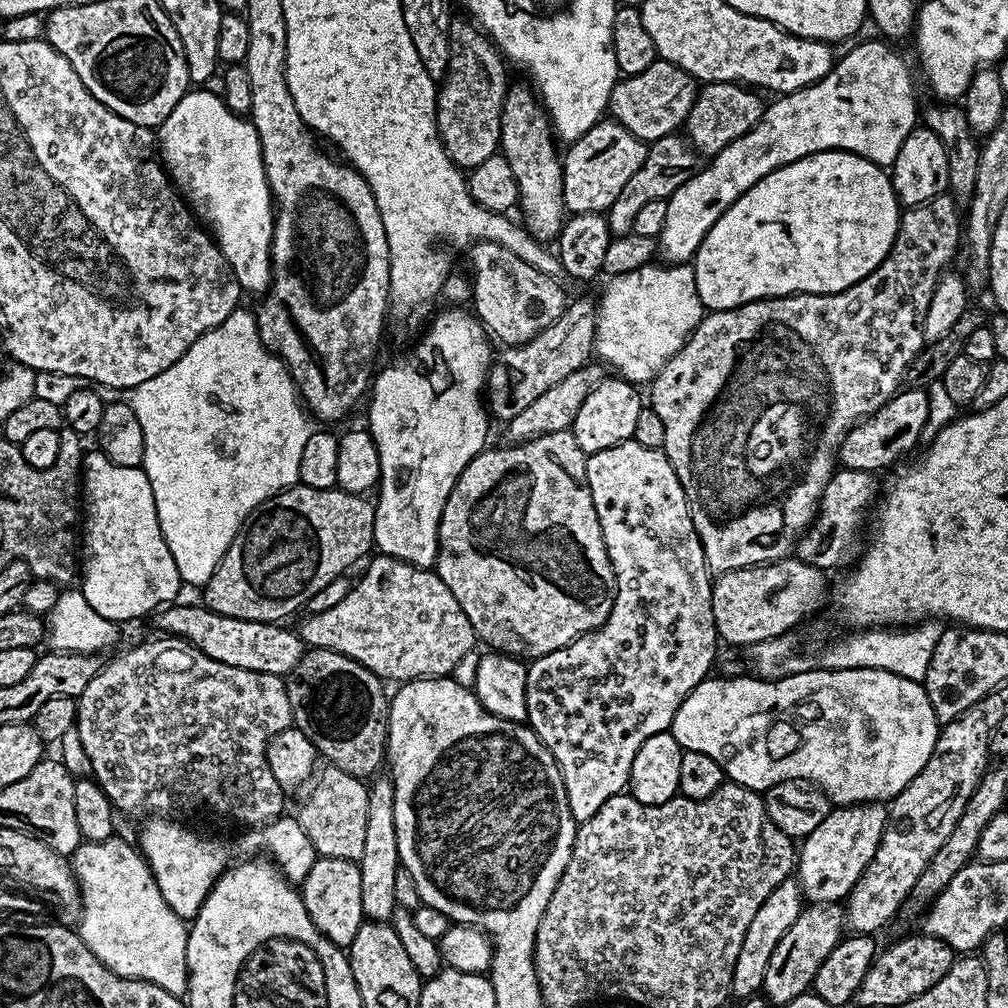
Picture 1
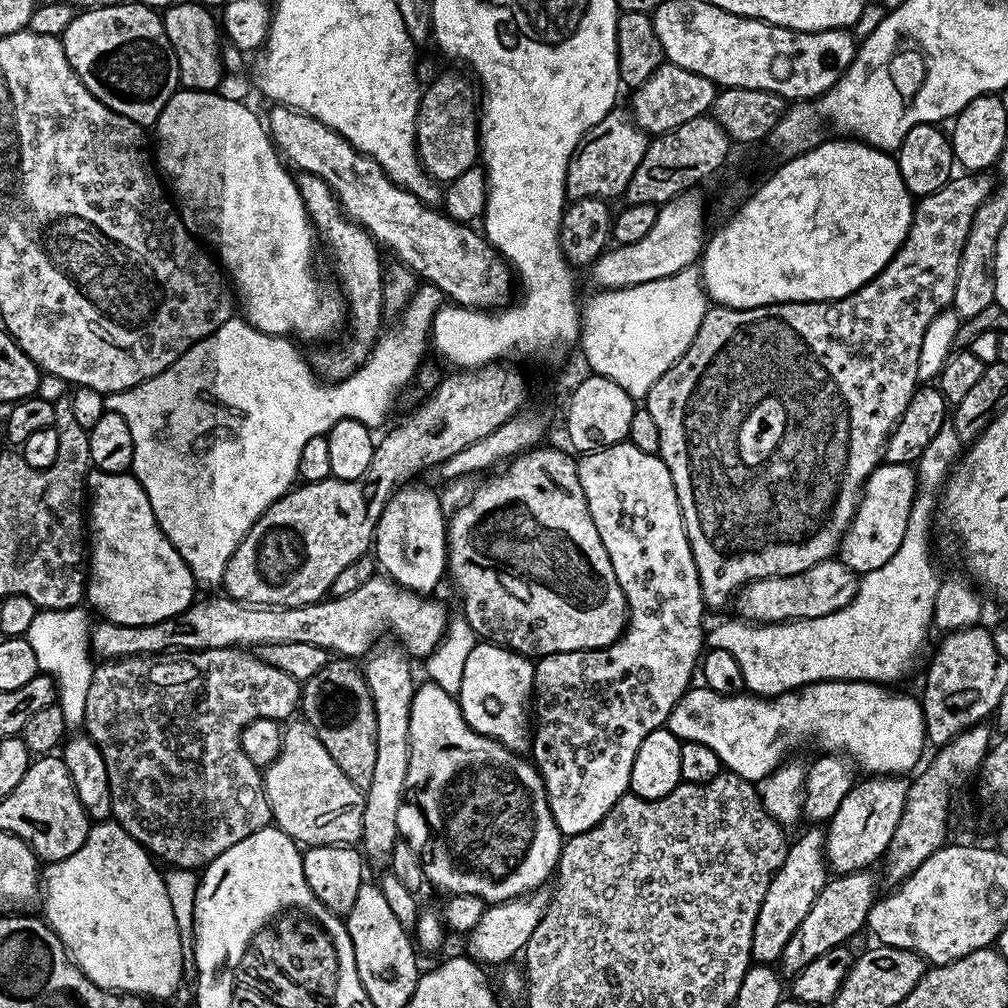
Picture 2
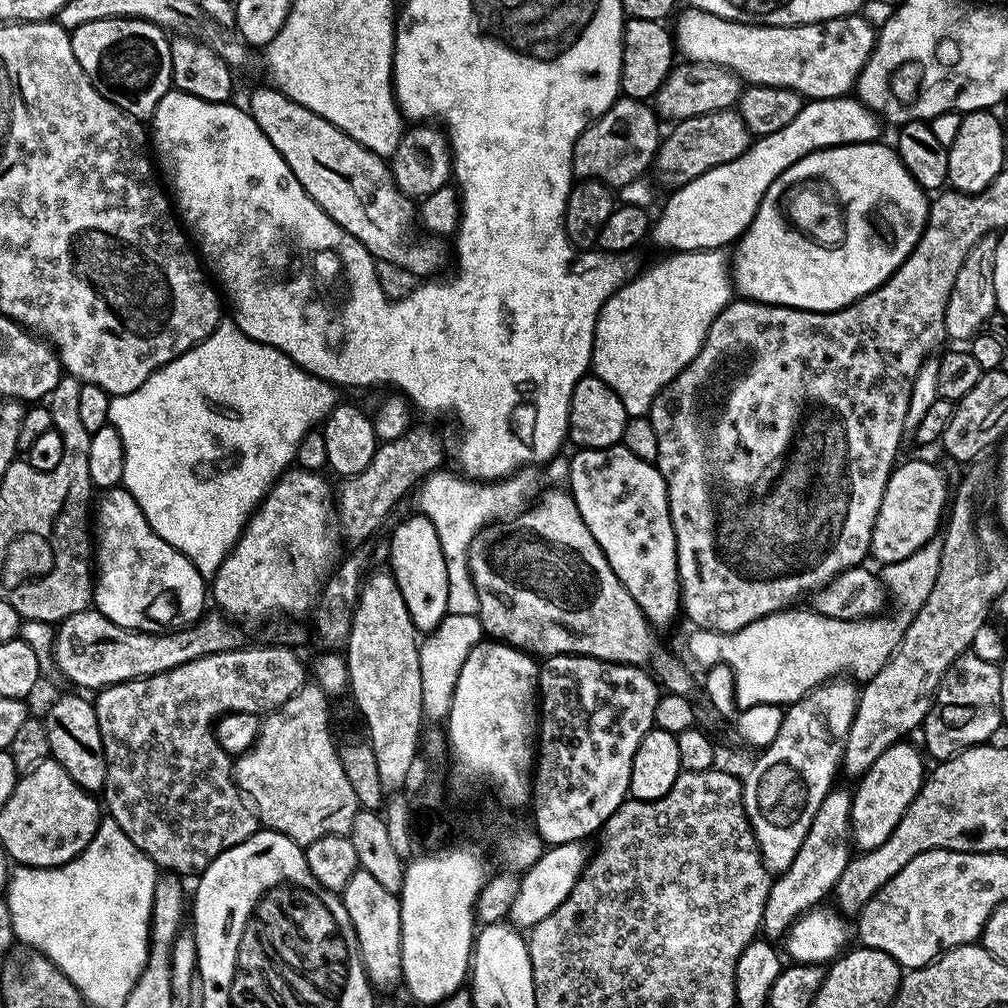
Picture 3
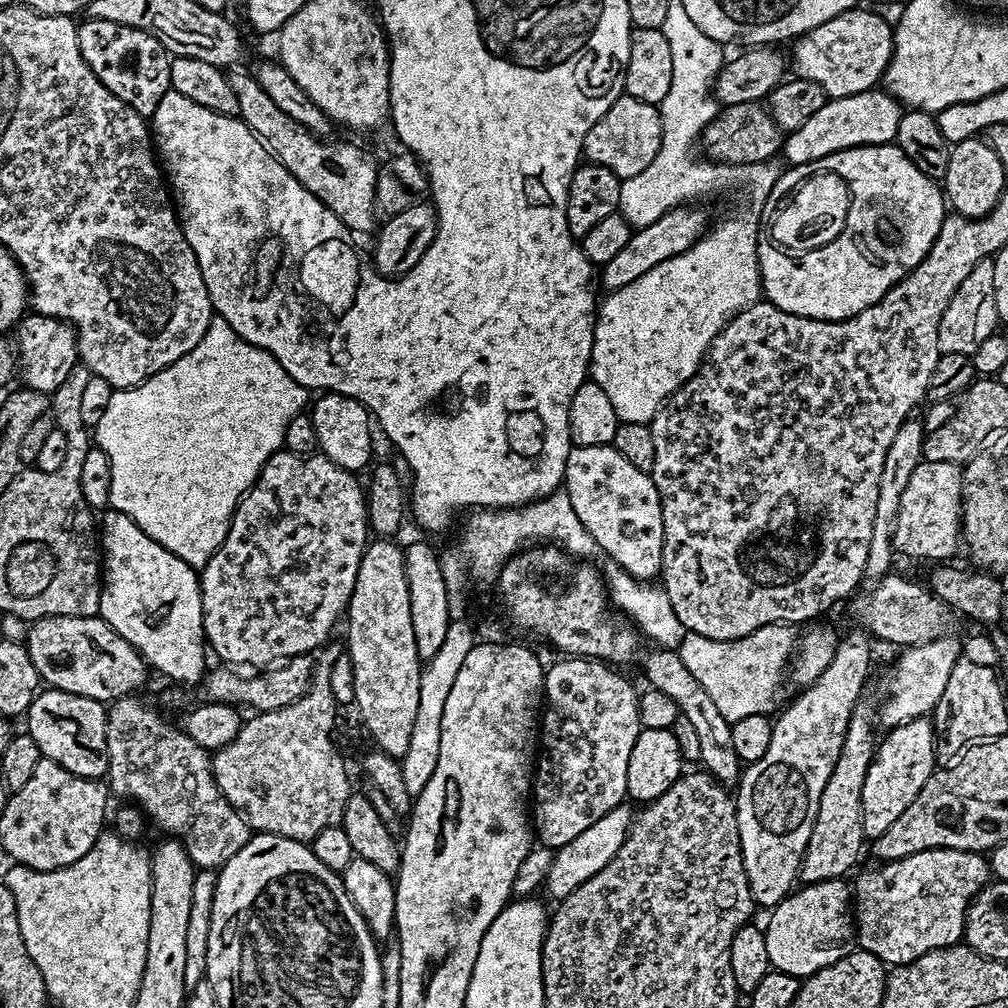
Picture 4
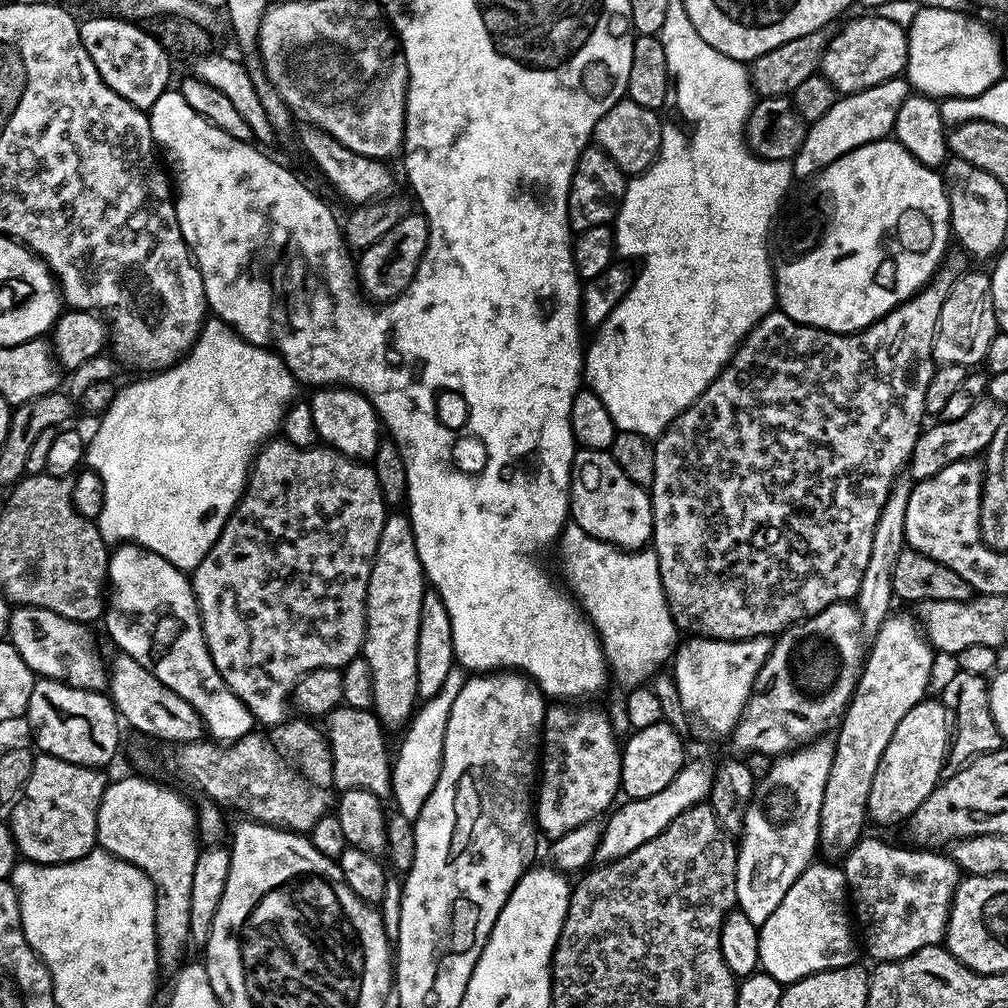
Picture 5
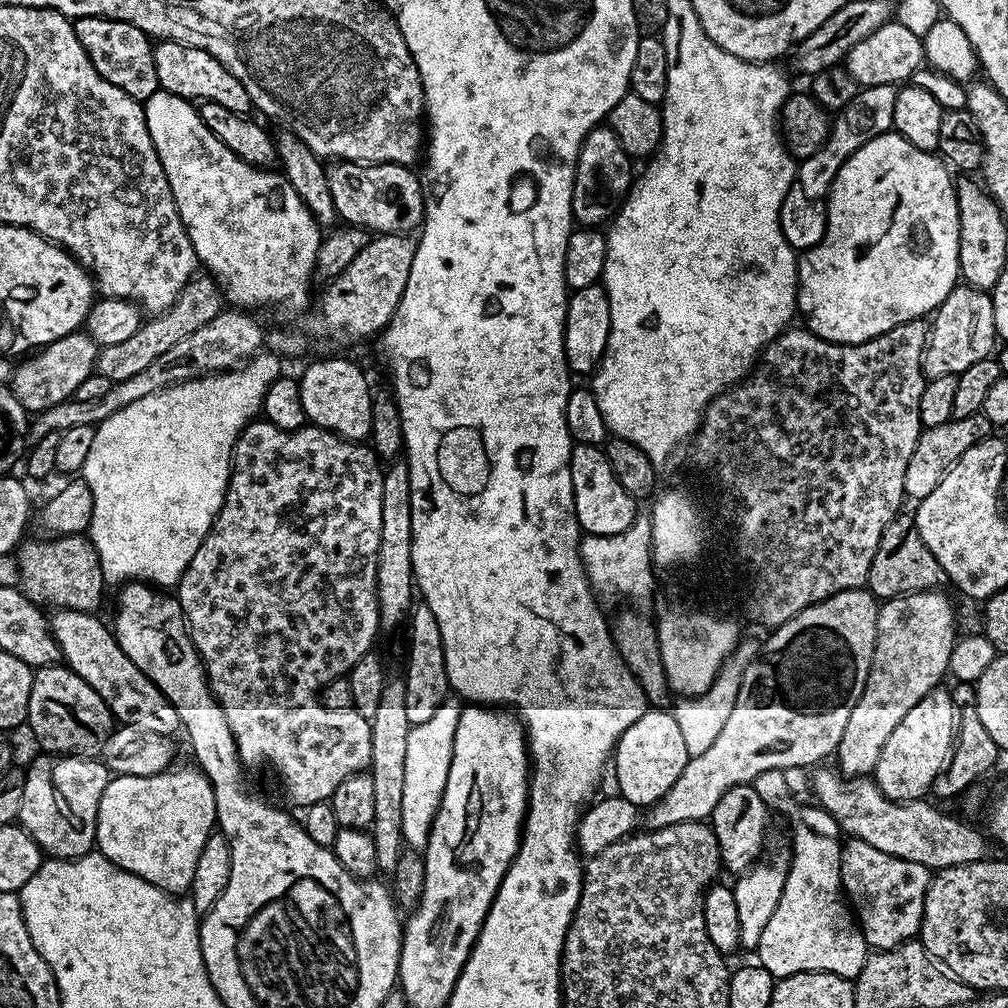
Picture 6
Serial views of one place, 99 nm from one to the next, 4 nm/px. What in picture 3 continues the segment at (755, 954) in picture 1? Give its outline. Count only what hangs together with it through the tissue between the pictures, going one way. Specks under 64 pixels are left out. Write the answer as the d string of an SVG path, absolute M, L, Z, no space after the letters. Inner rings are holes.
M833 787L826 798L822 798L822 806L818 806L818 814L814 814L814 822L810 822L810 830L806 830L806 838L802 838L798 854L794 854L794 862L773 879L772 888L768 891L760 926L769 941L779 941L801 915L817 907L823 901L820 899L835 889L850 859L851 822L852 792Z

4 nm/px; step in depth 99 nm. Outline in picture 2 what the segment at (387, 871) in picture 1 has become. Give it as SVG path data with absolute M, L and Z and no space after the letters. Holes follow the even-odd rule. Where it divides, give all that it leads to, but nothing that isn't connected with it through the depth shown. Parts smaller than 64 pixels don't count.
M377 647L363 661L362 671L377 715L377 757L374 778L364 792L364 813L360 844L367 863L387 865L392 858L396 841L401 839L400 807L406 800L408 767L410 766L410 706L417 685L412 684L409 657L399 647Z

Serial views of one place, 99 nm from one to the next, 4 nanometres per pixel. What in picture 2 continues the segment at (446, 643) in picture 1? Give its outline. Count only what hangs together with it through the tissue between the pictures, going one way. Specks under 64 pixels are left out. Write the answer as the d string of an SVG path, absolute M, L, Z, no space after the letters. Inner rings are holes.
M378 574L370 578L354 594L346 594L335 598L319 600L317 604L307 604L297 608L265 608L255 604L244 604L241 600L234 600L227 594L212 594L209 600L197 599L184 612L179 612L174 618L163 620L157 624L146 626L126 626L111 622L100 622L91 629L91 651L97 657L111 662L129 656L155 657L157 654L168 654L175 650L182 652L205 652L207 648L241 648L244 650L256 650L261 645L274 643L310 643L326 649L328 653L340 658L364 658L373 651L372 640L382 635L384 624L397 636L399 647L409 657L427 658L437 646L444 640L444 632L448 628L450 613L432 600L431 595L411 592L409 588L403 588L387 576Z

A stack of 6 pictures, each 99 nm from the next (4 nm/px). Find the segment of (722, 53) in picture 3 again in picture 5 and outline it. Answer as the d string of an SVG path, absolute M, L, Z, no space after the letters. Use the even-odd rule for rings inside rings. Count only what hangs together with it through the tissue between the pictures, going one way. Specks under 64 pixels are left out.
M878 14L852 20L840 33L833 35L820 60L820 72L837 90L847 94L866 91L899 77L908 67L908 33L898 22L890 22Z

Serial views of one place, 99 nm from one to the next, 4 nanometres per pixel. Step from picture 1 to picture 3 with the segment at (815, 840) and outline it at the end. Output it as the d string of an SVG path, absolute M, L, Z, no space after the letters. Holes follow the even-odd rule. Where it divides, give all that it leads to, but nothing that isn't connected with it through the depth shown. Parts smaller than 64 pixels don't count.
M908 743L891 744L882 754L882 758L878 758L878 762L874 762L874 766L870 766L870 770L859 777L857 784L860 785L852 792L852 822L850 825L850 836L855 847L857 844L857 849L872 852L878 846L882 846L882 842L886 842L886 838L890 838L894 826L898 826L902 814L906 814L910 802L914 802L916 793L924 785L925 757L919 747L916 749L914 745Z

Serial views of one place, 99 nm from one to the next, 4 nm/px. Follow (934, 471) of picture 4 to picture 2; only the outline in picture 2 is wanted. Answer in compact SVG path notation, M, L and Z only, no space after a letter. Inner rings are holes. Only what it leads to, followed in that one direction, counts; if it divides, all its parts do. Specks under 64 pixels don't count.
M882 462L869 474L860 493L860 503L856 506L854 518L844 531L838 549L838 559L849 570L863 574L878 570L878 566L886 566L886 562L894 558L906 534L917 485L918 477L911 464Z

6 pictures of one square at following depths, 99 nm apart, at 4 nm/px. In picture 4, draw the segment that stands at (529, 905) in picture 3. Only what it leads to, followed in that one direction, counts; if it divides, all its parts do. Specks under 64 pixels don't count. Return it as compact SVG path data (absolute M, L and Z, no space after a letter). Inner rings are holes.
M623 804L608 811L586 830L571 839L566 846L557 849L553 853L553 862L546 870L544 890L554 898L553 901L564 900L598 871L604 869L614 858L614 854L621 849L622 842L631 831L631 823L634 819L633 809Z

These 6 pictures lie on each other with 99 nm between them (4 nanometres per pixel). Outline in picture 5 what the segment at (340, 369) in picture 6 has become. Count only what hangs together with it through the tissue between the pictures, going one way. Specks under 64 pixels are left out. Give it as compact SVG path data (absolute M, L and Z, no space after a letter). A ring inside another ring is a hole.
M324 386L313 392L316 393L310 396L310 403L317 437L344 456L361 462L371 461L382 441L382 425L368 397L347 386Z

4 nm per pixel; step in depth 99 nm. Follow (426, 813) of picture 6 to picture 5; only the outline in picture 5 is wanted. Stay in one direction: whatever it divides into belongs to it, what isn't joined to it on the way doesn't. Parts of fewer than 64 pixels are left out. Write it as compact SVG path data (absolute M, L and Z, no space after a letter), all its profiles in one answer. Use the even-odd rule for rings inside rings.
M453 666L446 674L446 682L442 682L442 690L438 690L438 694L423 701L415 709L414 715L403 729L404 741L401 742L397 752L395 749L394 759L391 761L390 796L396 799L395 811L401 812L413 822L418 818L422 806L426 804L426 798L430 798L430 790L434 790L434 782L438 782L450 706L454 706L454 698L458 698L458 690L462 690L465 679L465 669Z

